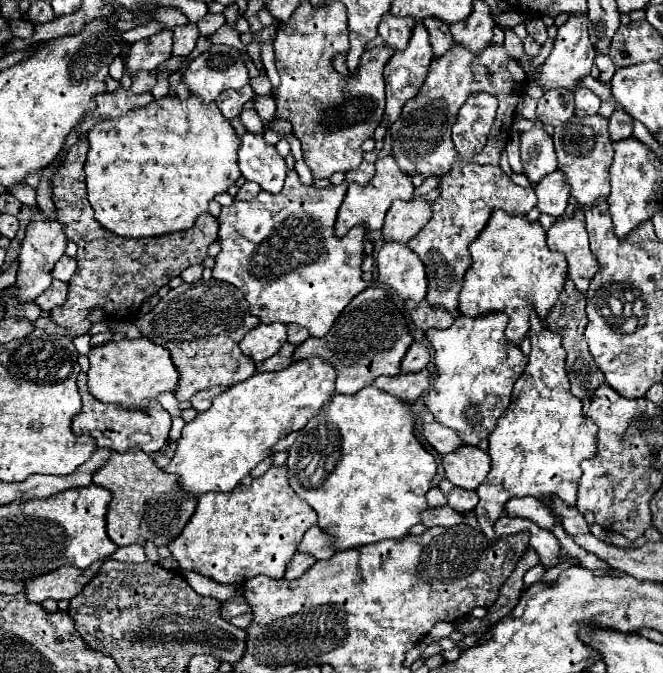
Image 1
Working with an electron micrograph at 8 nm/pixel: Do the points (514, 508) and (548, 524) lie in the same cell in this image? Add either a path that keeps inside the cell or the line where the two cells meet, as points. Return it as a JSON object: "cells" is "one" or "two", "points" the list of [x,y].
{"cells":"one","points":[[546,522]]}

